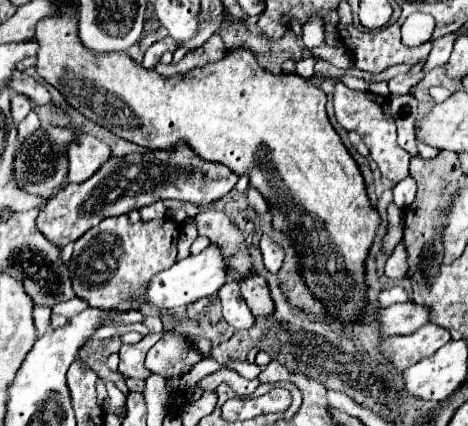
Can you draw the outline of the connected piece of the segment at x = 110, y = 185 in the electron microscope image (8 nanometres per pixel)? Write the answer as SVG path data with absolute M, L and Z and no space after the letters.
M179 145L179 149L173 151L149 151L145 155L111 157L103 169L91 177L91 181L85 181L83 185L69 183L59 193L55 193L55 197L51 197L39 209L35 225L47 241L57 247L65 247L111 215L123 215L161 199L211 205L213 201L225 197L235 183L237 175L233 171L229 171L225 165L207 163L201 157L195 157L195 153L191 153L191 149L185 145Z

